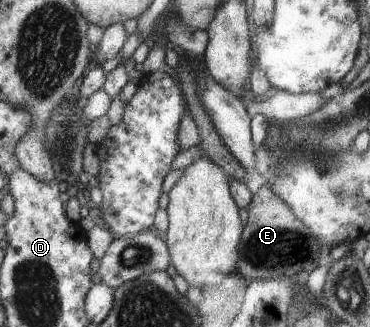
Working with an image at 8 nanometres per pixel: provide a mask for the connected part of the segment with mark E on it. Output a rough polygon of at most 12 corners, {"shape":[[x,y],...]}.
{"shape":[[267,185],[251,195],[237,271],[295,277],[320,242]]}

